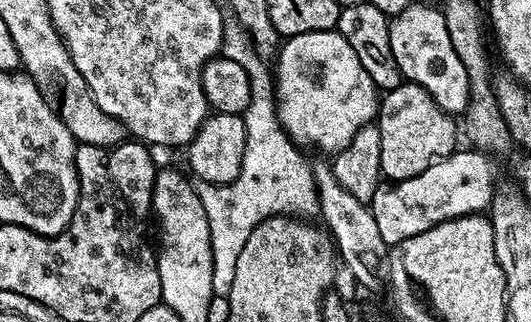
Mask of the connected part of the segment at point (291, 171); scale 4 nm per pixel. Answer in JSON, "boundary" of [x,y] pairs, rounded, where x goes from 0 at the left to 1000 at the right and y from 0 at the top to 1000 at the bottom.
{"boundary":[[[441,53],[422,62],[422,124],[414,155],[420,180],[456,202],[463,239],[471,239],[471,326],[456,360],[463,401],[456,537],[448,537],[437,568],[371,565],[367,587],[380,624],[380,649],[388,649],[388,686],[395,693],[399,898],[405,913],[429,919],[433,885],[441,885],[448,795],[463,764],[463,736],[478,724],[484,699],[518,668],[601,671],[603,627],[588,519],[573,500],[567,460],[535,407],[520,348],[514,224],[484,165],[463,87]]]}

